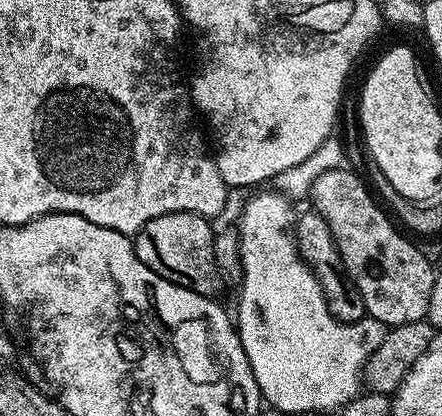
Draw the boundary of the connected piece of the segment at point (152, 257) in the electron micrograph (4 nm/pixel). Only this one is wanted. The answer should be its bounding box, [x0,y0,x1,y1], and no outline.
[133,212,224,298]

